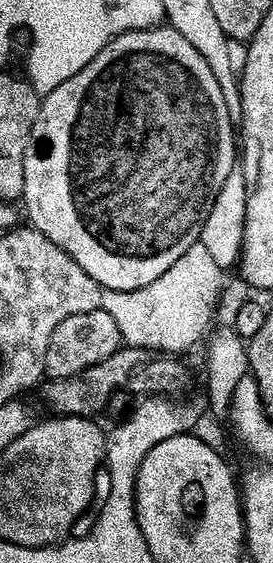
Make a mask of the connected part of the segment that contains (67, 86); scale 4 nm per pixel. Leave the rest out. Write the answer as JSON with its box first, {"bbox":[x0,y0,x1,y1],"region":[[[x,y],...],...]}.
{"bbox":[22,26,238,292],"region":[[[161,26],[127,32],[109,40],[106,50],[86,66],[86,70],[77,72],[70,82],[59,84],[43,97],[38,114],[38,122],[34,122],[34,130],[30,134],[30,146],[26,150],[26,190],[22,201],[28,207],[31,227],[36,228],[54,246],[66,250],[94,282],[109,292],[133,292],[150,286],[150,282],[158,282],[190,246],[200,243],[200,235],[206,226],[206,218],[210,218],[210,210],[214,210],[214,202],[218,202],[218,194],[222,194],[222,186],[226,186],[226,178],[238,168],[238,132],[230,120],[226,101],[222,96],[222,87],[214,76],[206,58],[186,42],[182,34],[171,26]]]}

